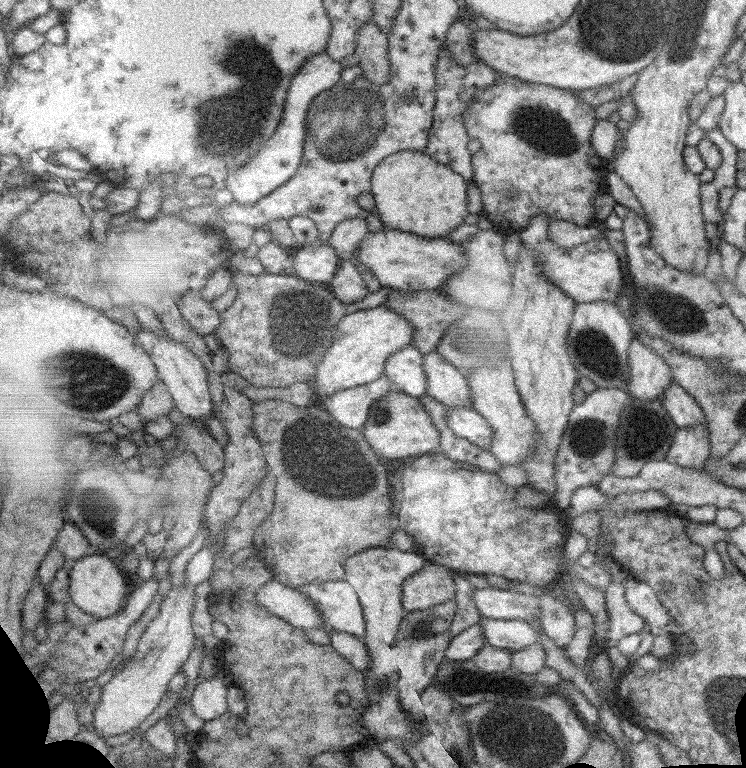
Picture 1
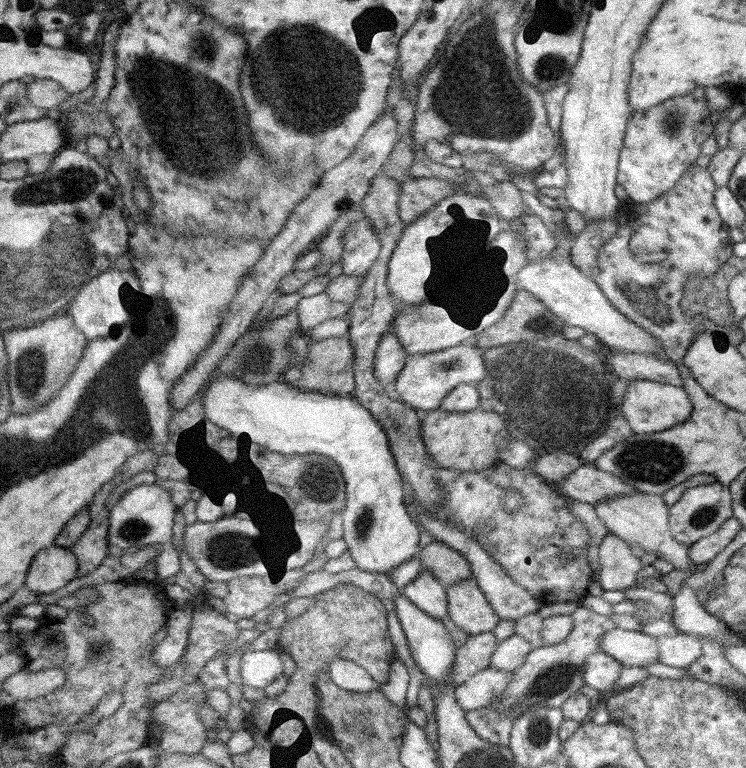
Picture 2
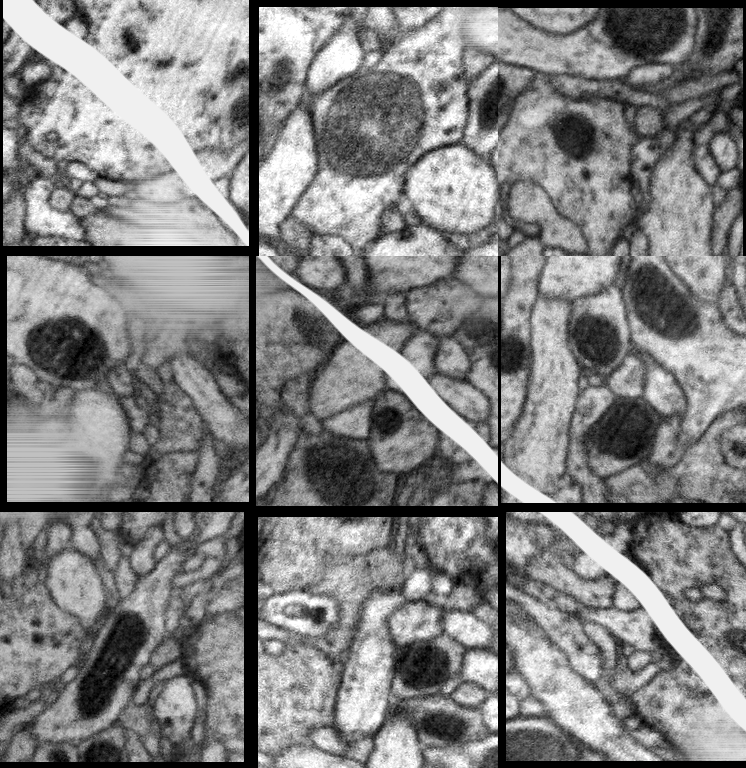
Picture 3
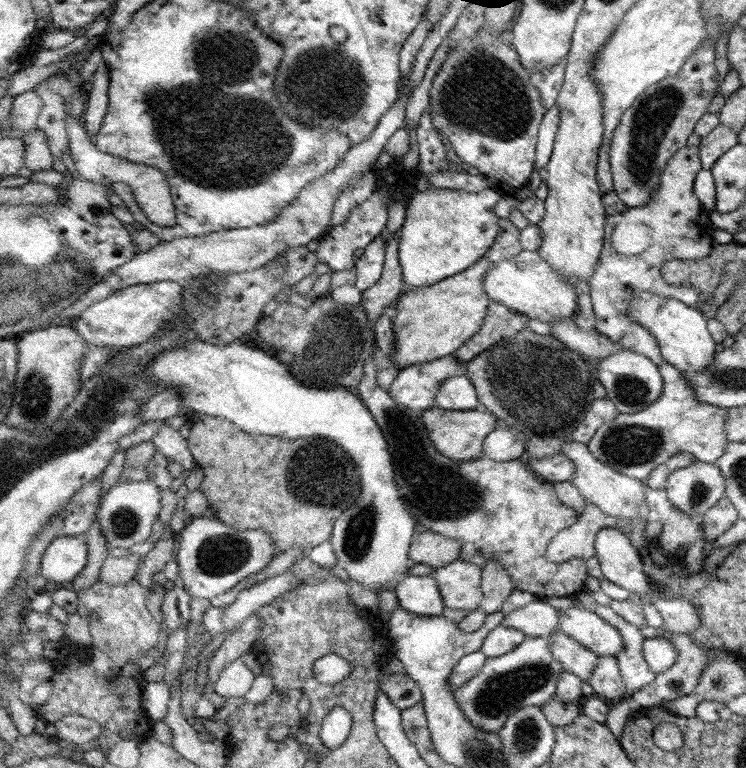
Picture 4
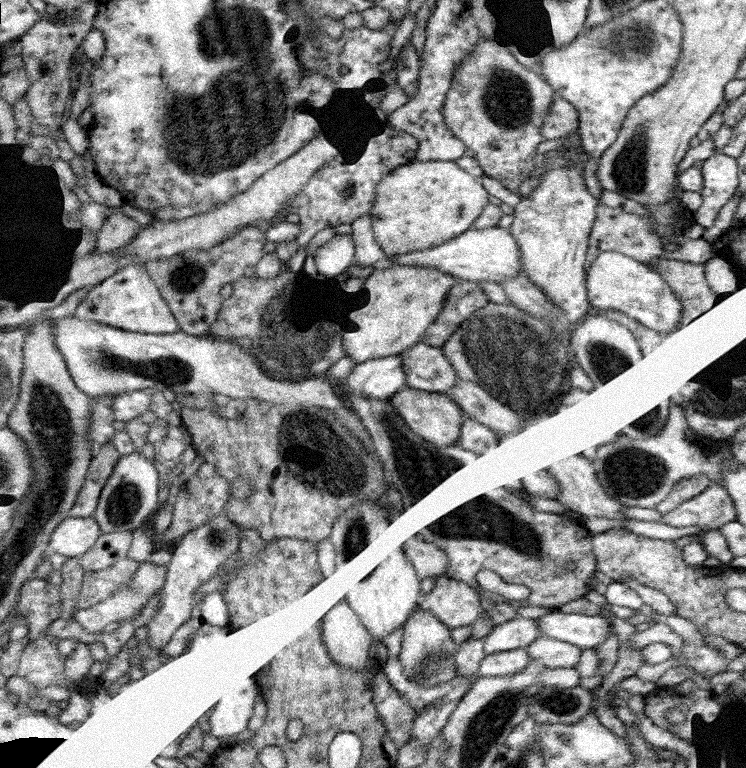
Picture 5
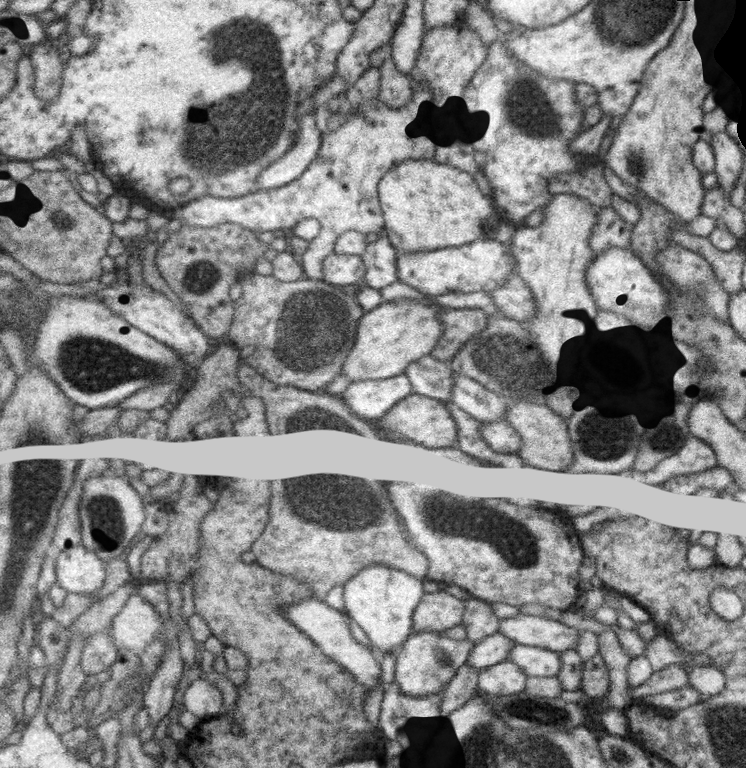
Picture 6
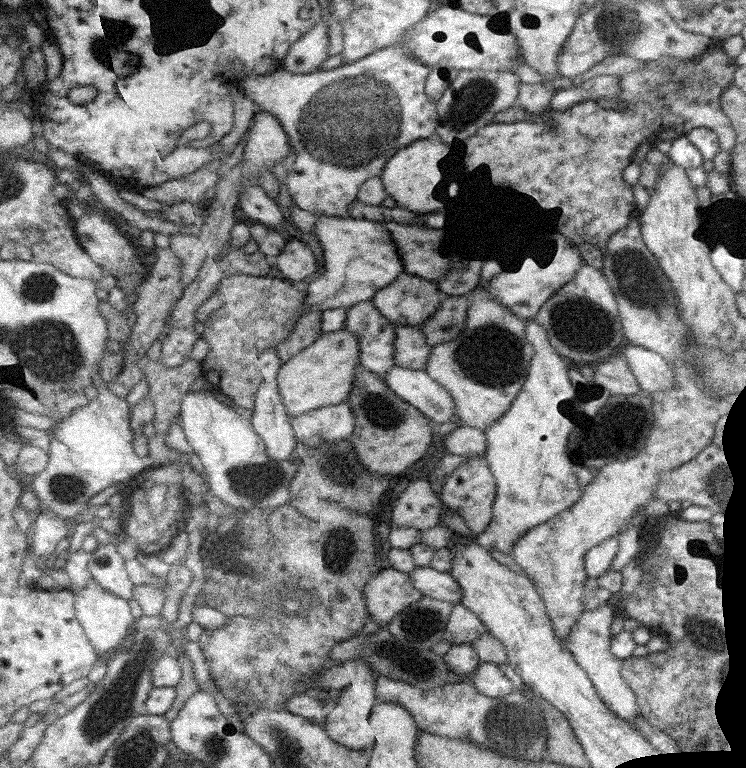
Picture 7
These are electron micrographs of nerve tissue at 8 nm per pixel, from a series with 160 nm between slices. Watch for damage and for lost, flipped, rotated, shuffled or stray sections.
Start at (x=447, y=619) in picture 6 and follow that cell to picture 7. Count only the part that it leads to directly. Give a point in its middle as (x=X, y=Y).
(x=387, y=595)

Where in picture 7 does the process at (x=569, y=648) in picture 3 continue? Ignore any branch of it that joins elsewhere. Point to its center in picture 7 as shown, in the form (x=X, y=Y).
(x=591, y=643)

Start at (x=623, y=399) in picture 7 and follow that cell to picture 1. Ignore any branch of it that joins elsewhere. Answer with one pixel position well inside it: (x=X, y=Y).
(x=648, y=431)

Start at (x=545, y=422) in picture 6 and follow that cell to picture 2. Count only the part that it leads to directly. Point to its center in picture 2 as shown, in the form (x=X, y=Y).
(x=641, y=518)

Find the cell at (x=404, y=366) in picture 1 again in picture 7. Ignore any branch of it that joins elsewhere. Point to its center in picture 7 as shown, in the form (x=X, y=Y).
(x=379, y=337)

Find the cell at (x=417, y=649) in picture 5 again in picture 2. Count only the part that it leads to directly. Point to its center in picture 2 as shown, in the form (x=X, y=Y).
(x=427, y=592)

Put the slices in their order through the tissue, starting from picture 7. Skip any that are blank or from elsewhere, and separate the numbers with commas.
7, 3, 1, 6, 5, 4, 2

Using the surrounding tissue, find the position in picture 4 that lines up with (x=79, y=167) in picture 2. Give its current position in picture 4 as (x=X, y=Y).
(x=85, y=185)

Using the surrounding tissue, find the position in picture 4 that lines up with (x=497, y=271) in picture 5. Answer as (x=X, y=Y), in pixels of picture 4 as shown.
(x=512, y=294)

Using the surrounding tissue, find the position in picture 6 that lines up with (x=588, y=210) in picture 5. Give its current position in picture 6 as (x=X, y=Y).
(x=603, y=211)

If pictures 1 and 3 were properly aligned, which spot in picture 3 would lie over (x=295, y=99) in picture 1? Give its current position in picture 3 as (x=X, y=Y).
(x=318, y=101)

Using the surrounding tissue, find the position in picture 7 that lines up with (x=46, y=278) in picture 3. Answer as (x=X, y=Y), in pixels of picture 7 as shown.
(x=44, y=297)

